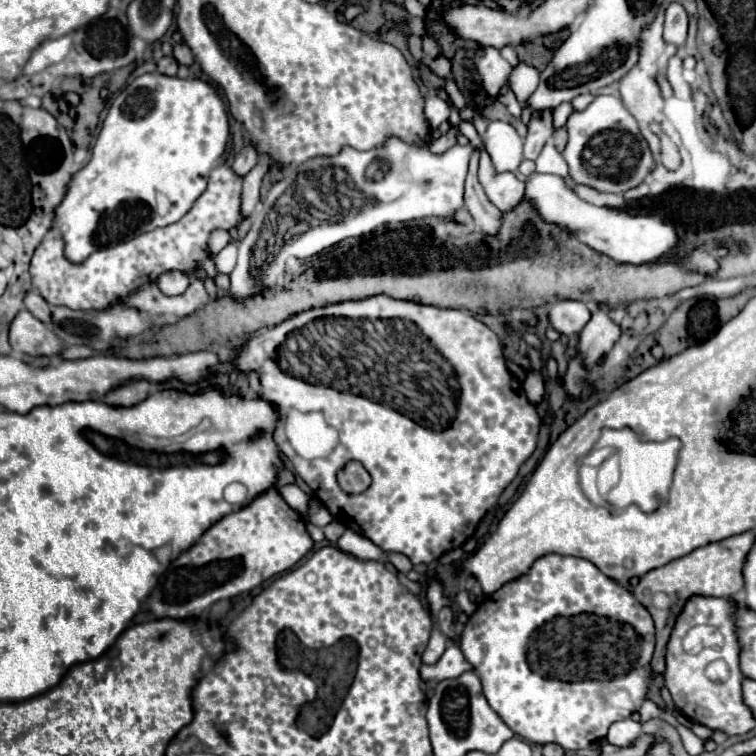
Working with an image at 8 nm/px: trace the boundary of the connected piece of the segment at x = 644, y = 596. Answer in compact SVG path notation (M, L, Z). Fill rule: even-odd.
M747 531L747 533L735 535L735 537L699 547L693 553L689 553L685 557L679 557L679 559L663 565L663 567L657 567L657 569L653 569L653 571L649 571L647 575L641 577L641 581L635 587L633 595L651 613L651 617L655 621L657 645L655 645L655 653L653 653L653 659L651 659L651 671L653 673L663 673L665 671L665 647L667 647L671 629L675 625L675 619L683 611L683 605L687 603L689 597L693 597L693 595L733 597L735 593L739 593L743 589L743 573L741 571L743 571L745 557L747 557L749 549L753 547L753 543L755 543L755 533ZM659 591L663 591L671 599L671 605L667 609L657 609L651 603L651 597Z

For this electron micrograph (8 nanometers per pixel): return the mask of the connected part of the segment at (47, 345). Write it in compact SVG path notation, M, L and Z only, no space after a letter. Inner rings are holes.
M21 309L9 329L9 343L13 351L31 357L59 357L63 345L59 337L27 309Z

